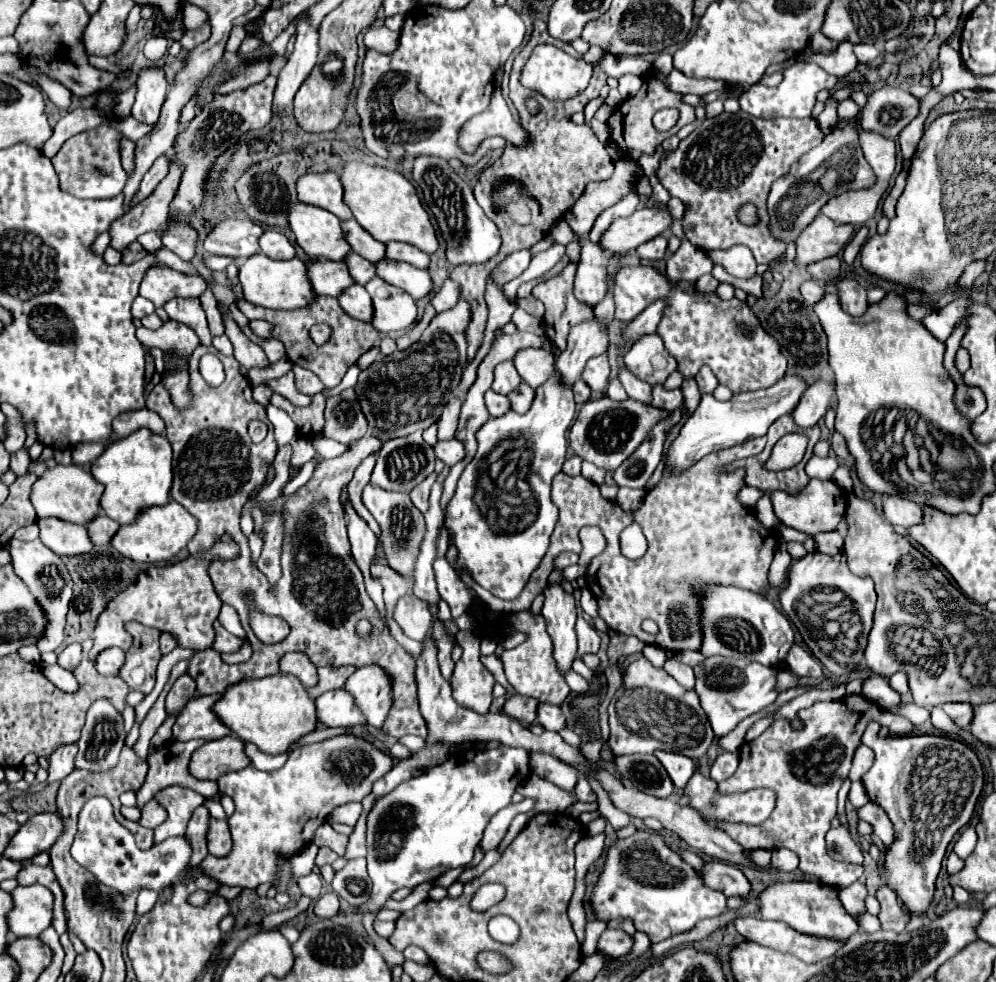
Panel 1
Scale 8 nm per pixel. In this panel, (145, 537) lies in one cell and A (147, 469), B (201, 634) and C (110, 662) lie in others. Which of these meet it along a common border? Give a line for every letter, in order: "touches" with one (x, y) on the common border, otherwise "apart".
A: touches (144, 510)
B: touches (160, 564)
C: apart

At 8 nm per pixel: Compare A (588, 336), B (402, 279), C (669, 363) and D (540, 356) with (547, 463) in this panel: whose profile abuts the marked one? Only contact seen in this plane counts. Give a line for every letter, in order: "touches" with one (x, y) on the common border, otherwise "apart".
A: touches (561, 381)
B: apart
C: apart
D: touches (545, 381)

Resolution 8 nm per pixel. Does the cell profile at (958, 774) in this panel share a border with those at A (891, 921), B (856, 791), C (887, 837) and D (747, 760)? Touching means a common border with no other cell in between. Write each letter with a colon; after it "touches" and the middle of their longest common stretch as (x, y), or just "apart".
A: touches (895, 893)
B: touches (865, 790)
C: touches (889, 820)
D: touches (866, 726)

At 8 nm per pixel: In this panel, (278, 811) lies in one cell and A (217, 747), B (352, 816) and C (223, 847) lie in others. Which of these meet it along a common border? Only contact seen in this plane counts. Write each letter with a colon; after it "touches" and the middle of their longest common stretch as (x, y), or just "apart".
A: touches (233, 771)
B: touches (339, 806)
C: touches (232, 843)

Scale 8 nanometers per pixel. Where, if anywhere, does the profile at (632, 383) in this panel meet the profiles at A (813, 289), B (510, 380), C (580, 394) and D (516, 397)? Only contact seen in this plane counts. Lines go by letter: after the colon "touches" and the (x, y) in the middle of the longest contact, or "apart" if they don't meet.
A: apart
B: apart
C: apart
D: apart

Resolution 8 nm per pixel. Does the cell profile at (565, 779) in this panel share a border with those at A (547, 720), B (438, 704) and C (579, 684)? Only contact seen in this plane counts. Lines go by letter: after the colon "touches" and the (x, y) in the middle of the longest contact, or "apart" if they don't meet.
A: apart
B: touches (557, 758)
C: apart

